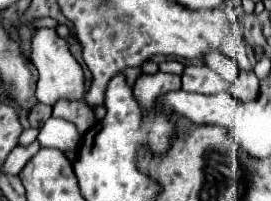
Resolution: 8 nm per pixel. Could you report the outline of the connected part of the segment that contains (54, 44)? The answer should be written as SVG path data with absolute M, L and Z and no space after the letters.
M37 31L33 35L33 45L31 45L31 61L39 71L39 81L37 81L37 99L49 107L53 107L57 101L81 101L85 97L85 75L81 65L75 61L71 55L67 43L53 31Z

